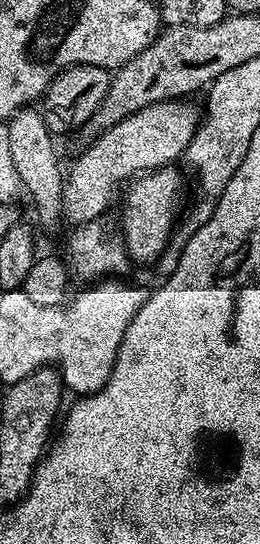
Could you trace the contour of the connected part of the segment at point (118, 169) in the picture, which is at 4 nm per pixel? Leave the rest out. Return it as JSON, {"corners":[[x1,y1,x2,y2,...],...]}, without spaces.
{"corners":[[171,99,159,101,150,107,142,107,134,115,114,123,105,133,91,142,92,145,72,166,67,166,64,178,64,203,62,213,65,218,72,220,73,226,84,225,88,221,100,221,103,213,112,205,112,200,117,200,125,183,146,174,153,173,155,169,166,169,177,164,176,160,187,154,190,143,194,139,196,129,201,123,202,113,191,105,188,99]]}

